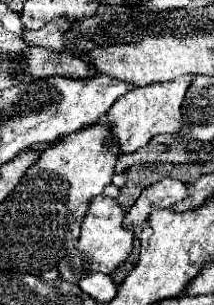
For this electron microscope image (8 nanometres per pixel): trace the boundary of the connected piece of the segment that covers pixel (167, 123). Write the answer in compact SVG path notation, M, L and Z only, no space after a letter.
M183 75L175 81L155 83L141 89L131 89L107 113L107 121L113 125L113 135L121 145L121 153L133 153L149 143L159 133L177 133L181 127L181 103L195 75Z

